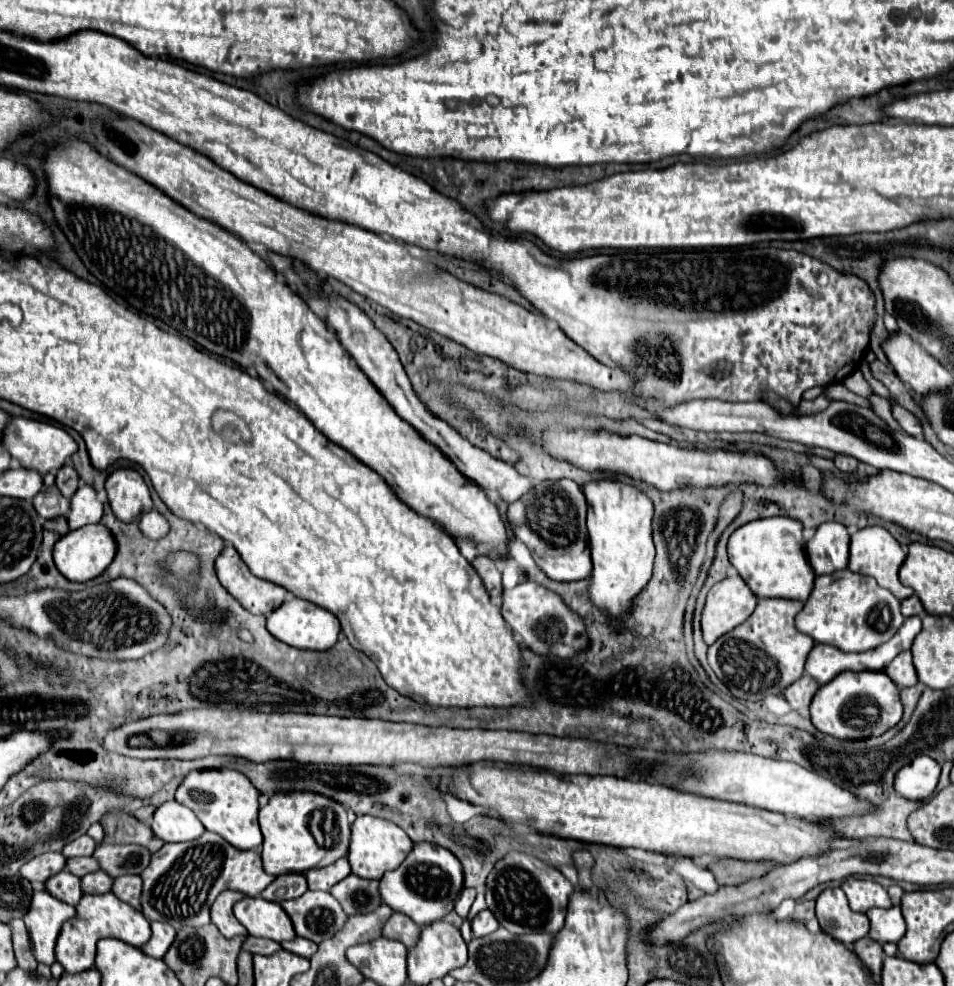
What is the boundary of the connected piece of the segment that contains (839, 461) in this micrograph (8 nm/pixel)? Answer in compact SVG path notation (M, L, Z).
M836 455L834 465L836 465L838 471L842 471L842 473L854 473L856 467L858 467L858 461L856 461L854 457L848 457L848 455Z

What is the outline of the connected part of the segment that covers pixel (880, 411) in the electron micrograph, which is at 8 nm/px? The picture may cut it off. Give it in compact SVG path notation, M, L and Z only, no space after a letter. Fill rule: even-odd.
M872 395L870 397L870 403L872 403L872 411L892 429L892 431L902 431L900 429L900 425L894 421L894 417L892 417L892 407L890 407L890 401L888 399L882 399L882 397L878 397L878 395Z

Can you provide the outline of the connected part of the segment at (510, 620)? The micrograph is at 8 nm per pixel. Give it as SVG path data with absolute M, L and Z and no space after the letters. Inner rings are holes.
M526 581L510 591L504 591L502 617L512 627L512 631L522 637L526 647L538 655L554 655L560 659L568 659L588 649L588 633L584 621L562 601L562 597L558 597L558 593L538 583Z

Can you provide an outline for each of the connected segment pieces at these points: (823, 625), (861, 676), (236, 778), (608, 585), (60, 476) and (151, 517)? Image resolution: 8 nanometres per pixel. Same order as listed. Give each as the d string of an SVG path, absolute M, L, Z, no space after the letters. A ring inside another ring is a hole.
M850 569L816 577L808 601L796 615L796 629L800 633L810 635L816 643L828 643L848 653L876 649L890 641L902 623L904 617L900 613L900 601L888 593L888 589L876 585L876 579L852 573Z
M844 671L830 683L820 685L820 693L810 703L812 725L836 739L868 739L892 729L902 719L900 689L884 671Z
M234 769L192 771L176 789L174 799L192 809L208 831L218 833L236 849L258 849L262 845L262 833L256 821L258 791L244 773Z
M618 479L588 481L584 485L584 495L588 501L588 545L594 563L590 597L608 617L620 619L628 613L632 597L636 597L648 583L648 577L652 577L654 505L642 489Z
M60 467L56 473L56 487L60 489L60 493L70 499L76 489L78 489L78 473L74 471L74 467Z
M152 509L152 511L148 511L148 513L140 519L140 529L142 529L142 533L144 533L146 537L150 537L150 539L162 539L162 537L168 535L170 525L168 525L166 517L162 517L156 509Z

